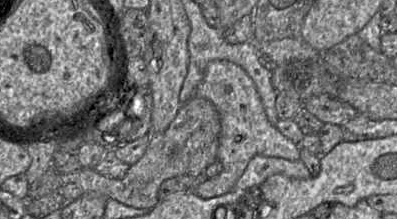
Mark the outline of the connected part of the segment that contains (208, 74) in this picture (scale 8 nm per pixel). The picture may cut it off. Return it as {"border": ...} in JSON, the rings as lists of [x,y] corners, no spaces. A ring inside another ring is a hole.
{"border":[[[225,60],[209,62],[194,96],[204,98],[214,105],[221,124],[217,161],[222,164],[223,170],[213,178],[200,179],[194,189],[199,197],[209,199],[231,191],[254,156],[300,160],[300,146],[269,122],[253,80],[239,65]]]}

